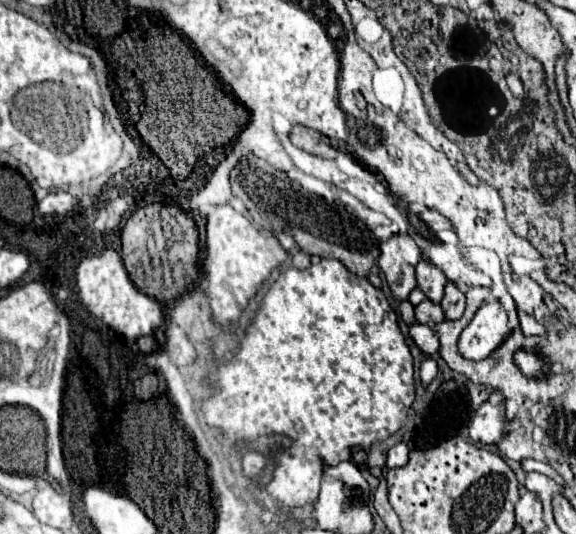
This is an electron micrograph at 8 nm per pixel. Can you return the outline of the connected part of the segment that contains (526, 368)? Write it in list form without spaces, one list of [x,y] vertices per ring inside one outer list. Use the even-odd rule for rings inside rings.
[[[526,348],[514,352],[514,364],[526,378],[532,380],[542,380],[552,372],[552,364],[546,360],[546,356],[542,356],[540,352],[530,352]]]

